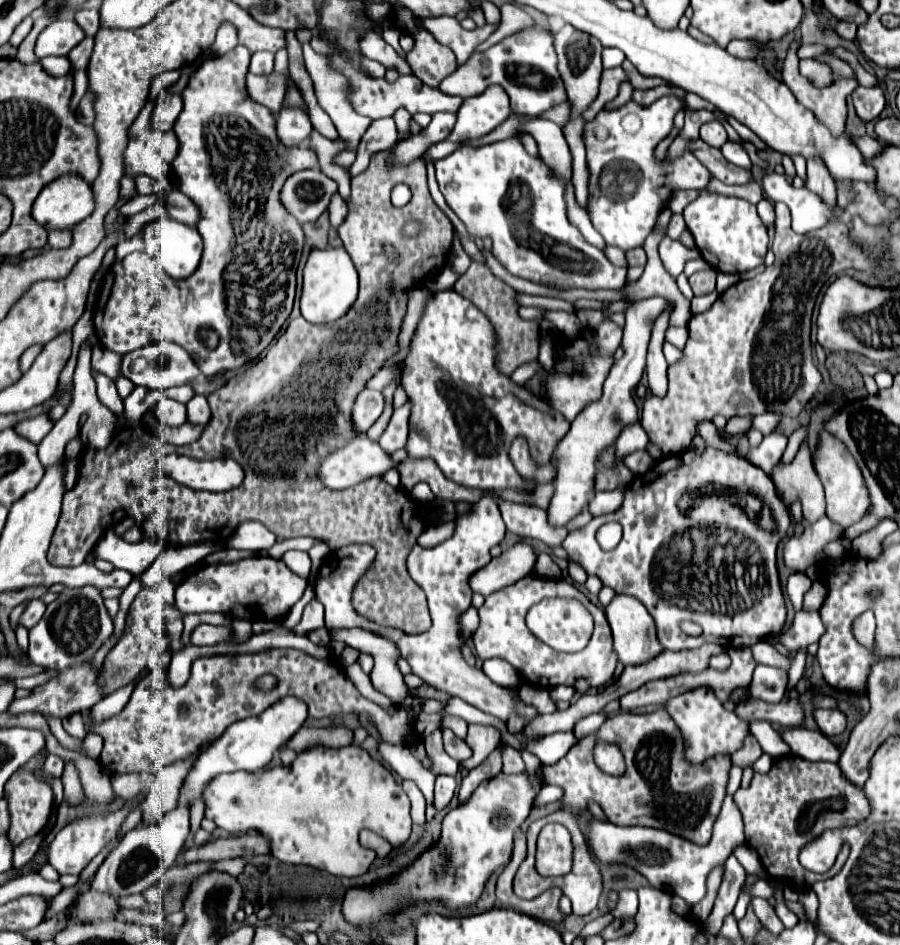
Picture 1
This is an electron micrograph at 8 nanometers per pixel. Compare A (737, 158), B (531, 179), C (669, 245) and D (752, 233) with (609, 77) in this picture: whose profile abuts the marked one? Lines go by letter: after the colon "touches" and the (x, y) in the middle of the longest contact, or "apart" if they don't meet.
A: apart
B: apart
C: apart
D: apart

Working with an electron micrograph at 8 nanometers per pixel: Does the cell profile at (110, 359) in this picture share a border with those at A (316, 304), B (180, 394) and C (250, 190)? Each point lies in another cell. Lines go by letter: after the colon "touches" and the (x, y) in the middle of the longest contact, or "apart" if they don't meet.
A: apart
B: apart
C: touches (110, 350)

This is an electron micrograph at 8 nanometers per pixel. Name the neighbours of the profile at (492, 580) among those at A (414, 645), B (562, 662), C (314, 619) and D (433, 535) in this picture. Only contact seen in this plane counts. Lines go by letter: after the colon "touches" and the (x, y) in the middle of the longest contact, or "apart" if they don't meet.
A: touches (473, 573)
B: touches (508, 586)
C: apart
D: apart

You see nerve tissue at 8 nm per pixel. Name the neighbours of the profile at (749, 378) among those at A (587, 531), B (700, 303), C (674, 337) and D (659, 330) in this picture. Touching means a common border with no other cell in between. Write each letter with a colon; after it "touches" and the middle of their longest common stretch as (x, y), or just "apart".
A: touches (675, 453)
B: touches (708, 308)
C: touches (687, 337)
D: touches (666, 386)

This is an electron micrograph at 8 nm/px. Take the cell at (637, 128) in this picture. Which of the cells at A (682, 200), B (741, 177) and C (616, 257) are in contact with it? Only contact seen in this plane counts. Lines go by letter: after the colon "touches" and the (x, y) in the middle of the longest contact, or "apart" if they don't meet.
A: touches (672, 196)
B: touches (700, 161)
C: touches (617, 247)

